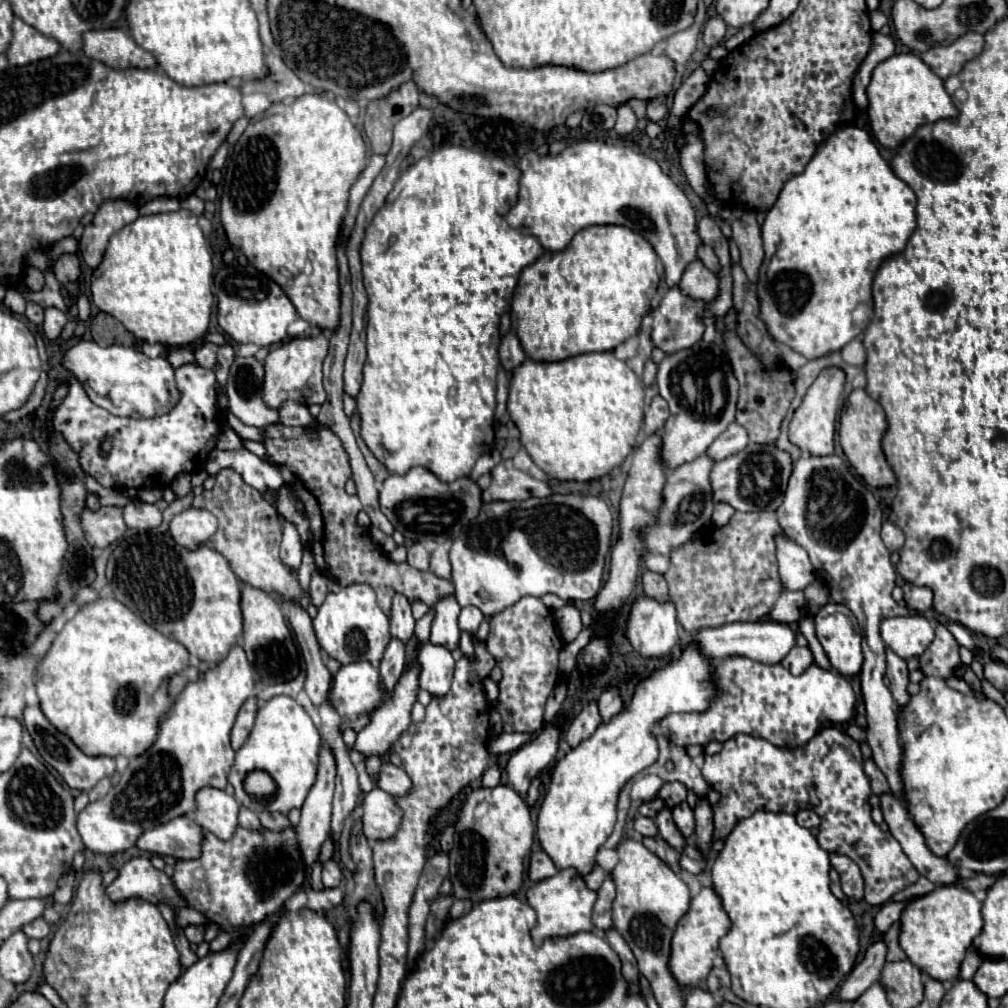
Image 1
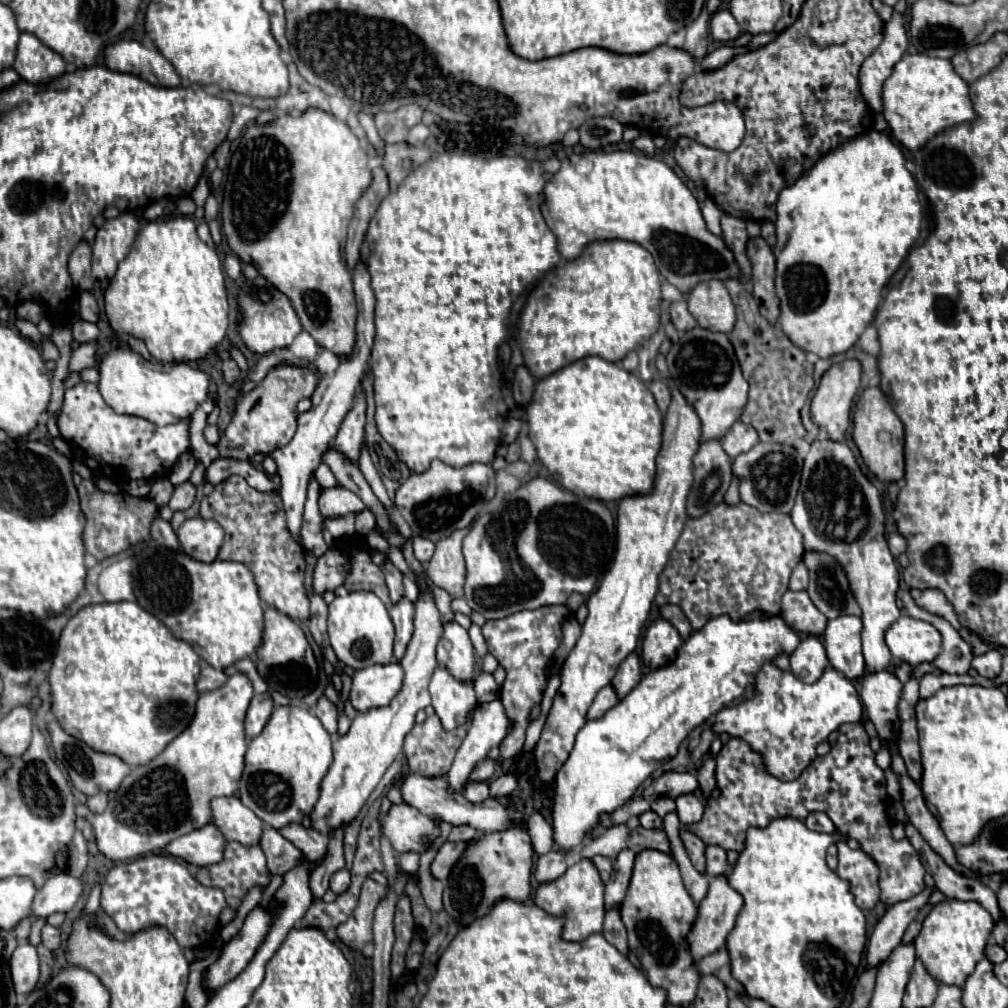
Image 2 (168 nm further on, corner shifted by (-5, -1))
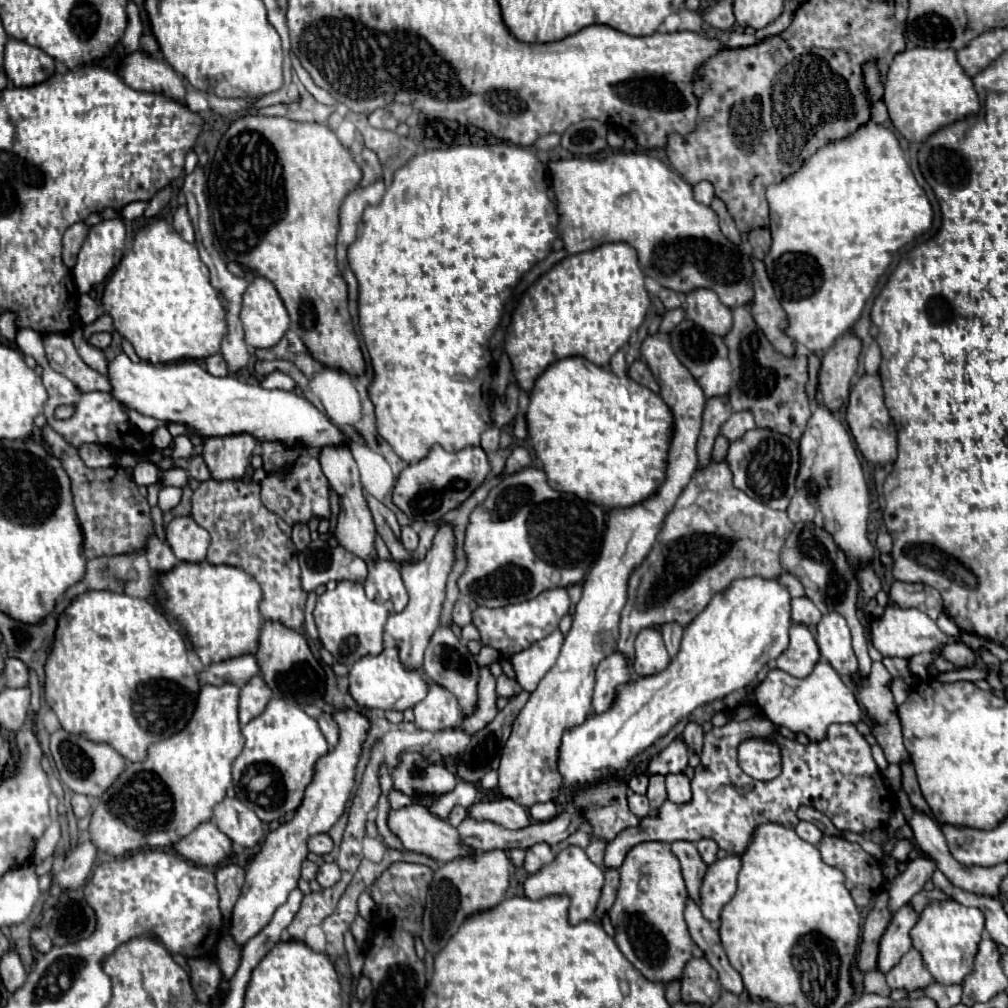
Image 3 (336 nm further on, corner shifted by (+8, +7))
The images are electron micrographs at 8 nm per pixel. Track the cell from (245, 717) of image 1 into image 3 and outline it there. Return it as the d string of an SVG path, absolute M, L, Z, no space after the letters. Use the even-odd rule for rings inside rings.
M253 676L243 688L241 688L241 698L239 698L239 722L245 726L249 720L259 716L267 702L271 700L271 690L263 682L261 676Z

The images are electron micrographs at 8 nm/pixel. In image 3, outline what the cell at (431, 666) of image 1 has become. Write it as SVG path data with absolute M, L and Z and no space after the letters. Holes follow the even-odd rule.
M429 680L429 692L423 702L419 702L415 710L415 724L421 730L437 732L437 730L449 730L459 724L461 718L461 706L449 690L439 686L437 682Z

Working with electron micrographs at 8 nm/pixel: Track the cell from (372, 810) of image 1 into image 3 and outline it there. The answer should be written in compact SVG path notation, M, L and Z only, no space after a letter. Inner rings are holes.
M409 804L409 806L403 806L399 810L391 810L387 824L389 824L389 830L403 842L403 846L407 850L425 854L433 860L449 862L451 858L457 858L459 854L471 852L471 850L463 850L463 846L459 846L459 836L457 836L457 830L453 826L449 826L447 822L443 822L439 818L433 818L429 814L429 810L423 810L423 806Z

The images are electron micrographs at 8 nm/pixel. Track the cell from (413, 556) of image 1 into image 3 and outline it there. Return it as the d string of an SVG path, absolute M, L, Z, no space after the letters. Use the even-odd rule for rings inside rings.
M403 526L403 530L401 530L401 542L403 542L405 550L413 554L415 548L417 548L417 544L419 544L419 536L417 536L417 532L411 526Z

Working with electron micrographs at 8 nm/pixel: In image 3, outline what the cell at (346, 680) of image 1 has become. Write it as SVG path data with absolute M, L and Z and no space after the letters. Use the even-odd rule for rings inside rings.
M385 648L379 656L363 656L353 664L349 670L349 694L369 710L407 710L427 696L427 680L419 670L405 670L395 648Z

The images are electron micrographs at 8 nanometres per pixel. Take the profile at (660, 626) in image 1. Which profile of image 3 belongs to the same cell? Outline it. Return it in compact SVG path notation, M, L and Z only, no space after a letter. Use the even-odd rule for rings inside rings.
M643 628L635 640L633 670L639 676L651 676L667 668L669 654L657 628Z

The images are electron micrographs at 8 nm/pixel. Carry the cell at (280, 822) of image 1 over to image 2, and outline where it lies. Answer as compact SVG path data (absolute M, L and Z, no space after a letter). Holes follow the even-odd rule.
M288 824L280 830L280 834L284 838L288 838L294 846L298 846L306 858L312 858L314 862L320 862L328 850L328 836L316 832L316 830L308 830L302 828L300 824Z

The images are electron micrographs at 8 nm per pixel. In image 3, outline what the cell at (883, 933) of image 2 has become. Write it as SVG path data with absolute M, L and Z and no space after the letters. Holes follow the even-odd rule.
M929 856L909 862L907 870L901 872L889 888L887 910L897 912L901 906L905 906L911 900L911 896L921 892L925 882L931 878L931 870L935 870L935 862Z

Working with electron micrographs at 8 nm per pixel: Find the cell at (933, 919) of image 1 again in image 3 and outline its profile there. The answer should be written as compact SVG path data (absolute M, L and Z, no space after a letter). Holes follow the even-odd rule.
M943 900L927 904L909 936L913 948L921 952L925 968L931 972L935 982L961 984L963 978L971 972L971 962L975 958L983 926L985 918L979 908L967 908L955 900Z

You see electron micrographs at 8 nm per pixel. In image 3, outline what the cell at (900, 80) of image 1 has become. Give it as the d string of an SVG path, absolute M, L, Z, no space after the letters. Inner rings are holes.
M911 48L899 52L887 70L883 102L895 130L917 144L925 142L935 130L979 112L979 98L973 90L973 82L957 64L953 50Z

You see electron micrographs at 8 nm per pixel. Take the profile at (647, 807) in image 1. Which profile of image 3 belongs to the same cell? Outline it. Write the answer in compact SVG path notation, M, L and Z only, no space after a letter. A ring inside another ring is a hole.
M645 774L641 776L635 776L629 780L629 788L635 792L635 794L645 794L647 792L647 784L649 784L649 778Z

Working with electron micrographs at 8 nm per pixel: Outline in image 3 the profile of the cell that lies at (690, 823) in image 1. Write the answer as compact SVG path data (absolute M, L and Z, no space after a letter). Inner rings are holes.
M669 774L665 780L667 780L667 798L673 804L687 804L691 800L691 788L687 776Z

